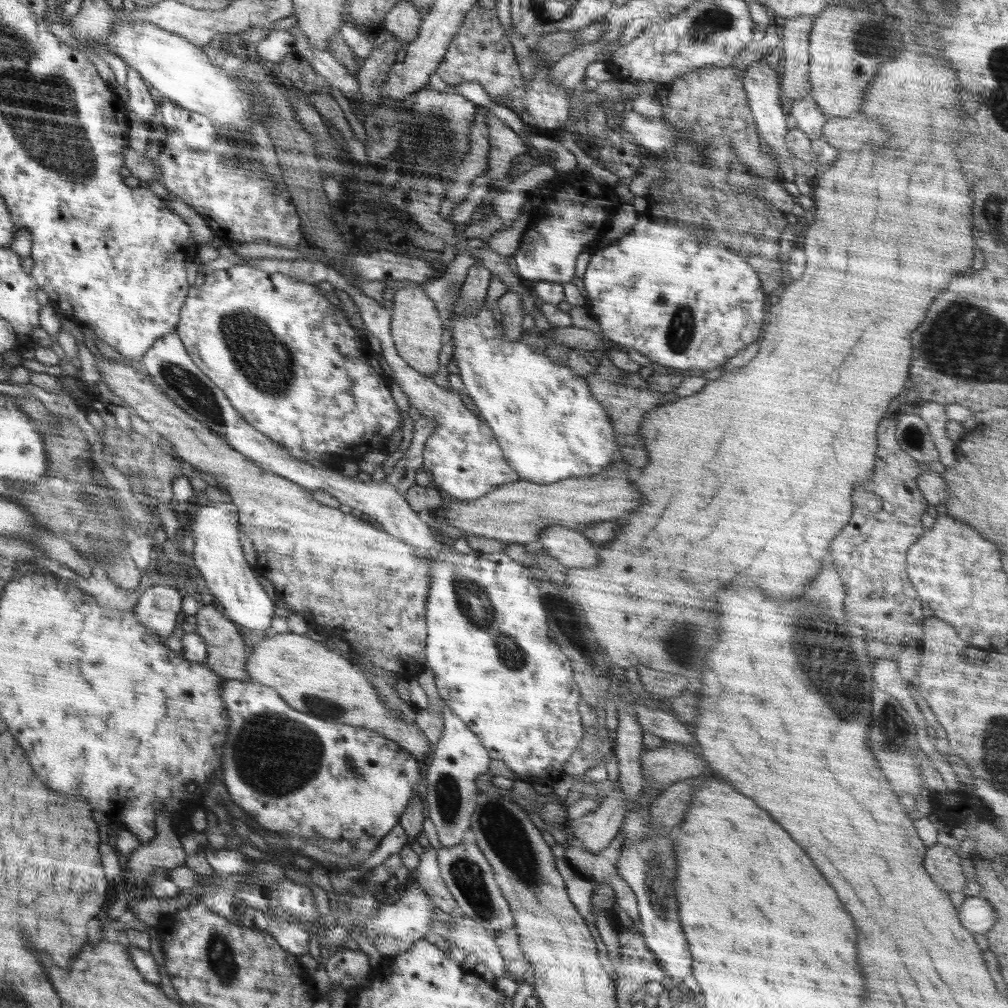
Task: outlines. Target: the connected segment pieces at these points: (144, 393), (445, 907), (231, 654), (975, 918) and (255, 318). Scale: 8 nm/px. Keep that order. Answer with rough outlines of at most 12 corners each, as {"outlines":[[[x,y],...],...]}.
{"outlines":[[[145,373],[102,382],[226,487],[256,566],[378,697],[426,668],[432,553],[268,472]],[[426,846],[416,874],[430,899],[454,918],[466,914],[444,884],[437,850]],[[211,600],[195,617],[206,665],[224,680],[251,680],[246,635]],[[982,896],[966,897],[958,914],[970,932],[984,933],[998,910]],[[252,264],[175,331],[299,461],[403,425],[374,351],[313,283]]]}

